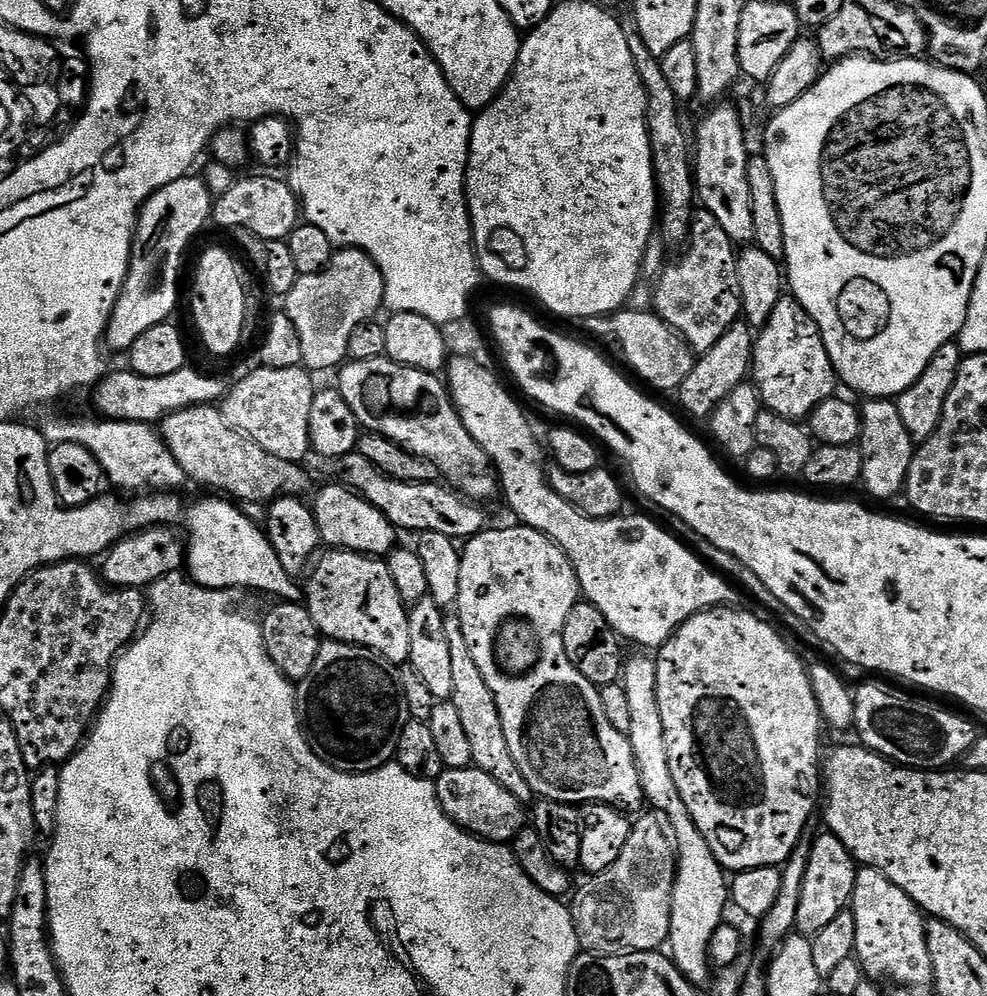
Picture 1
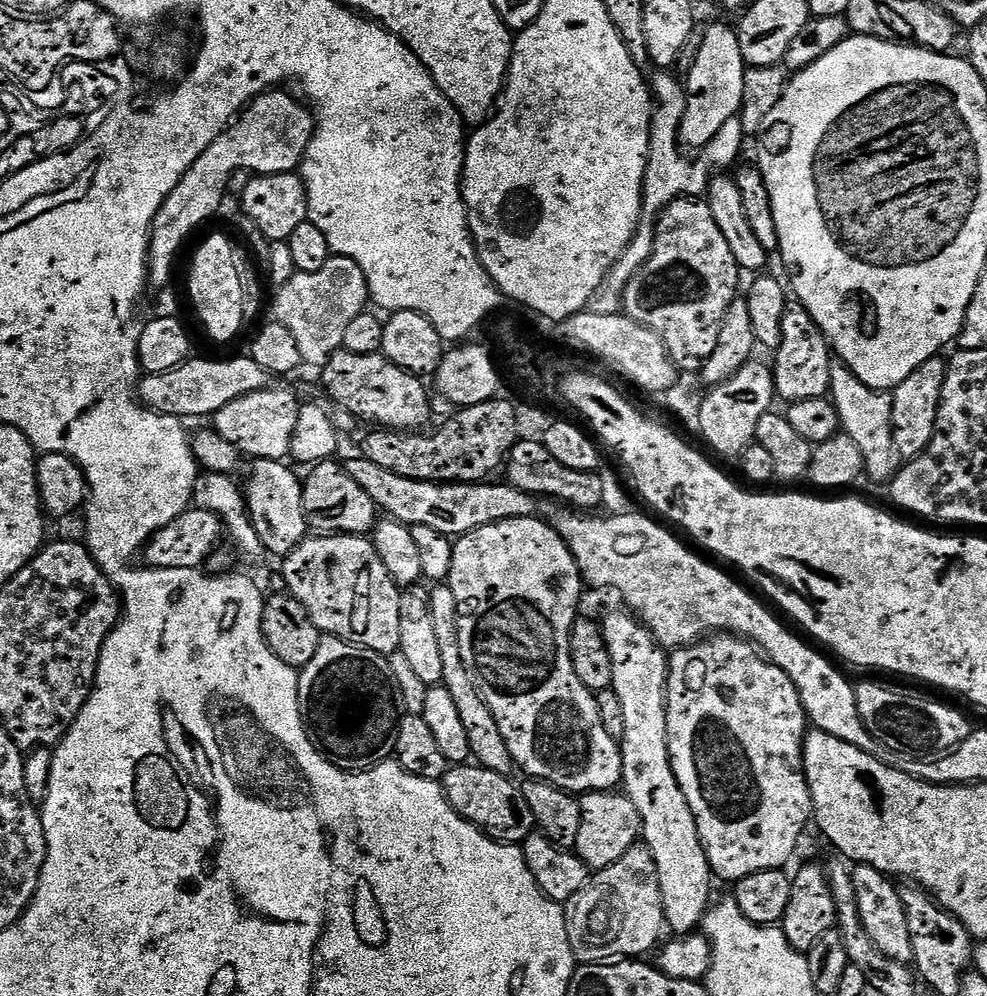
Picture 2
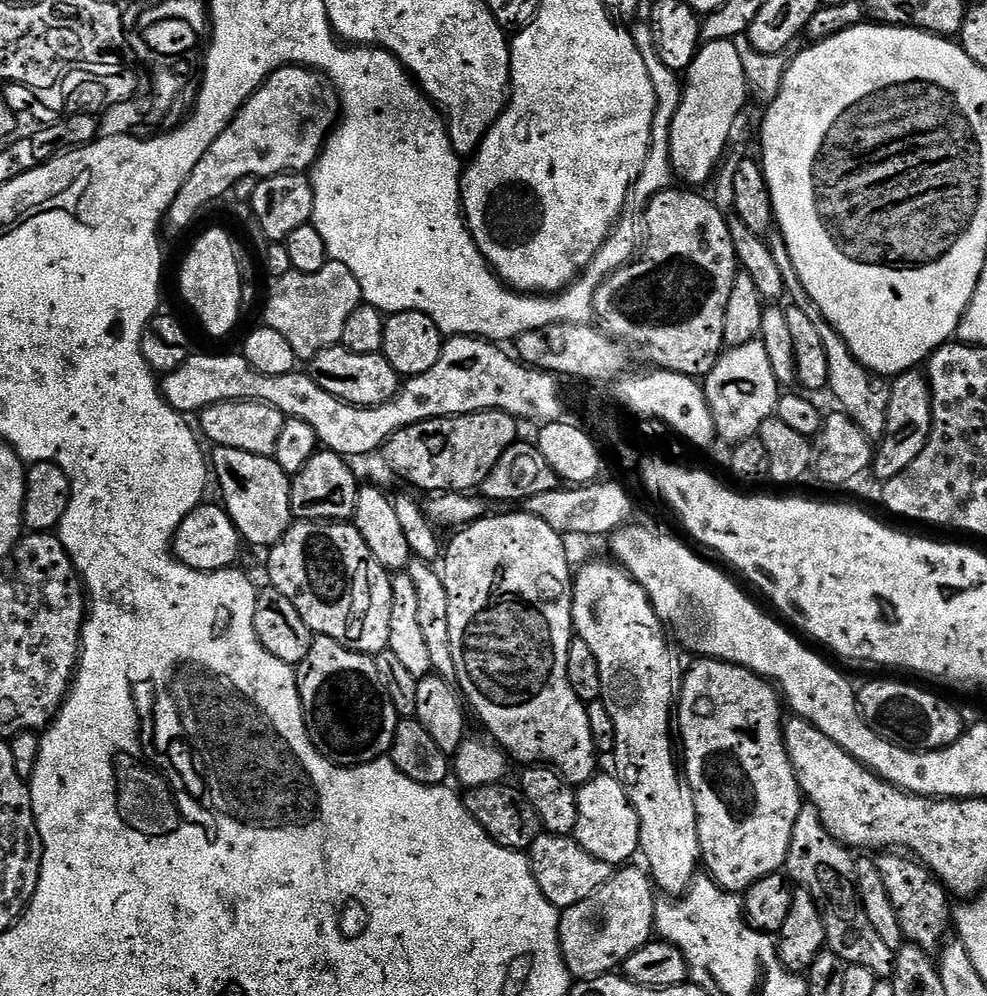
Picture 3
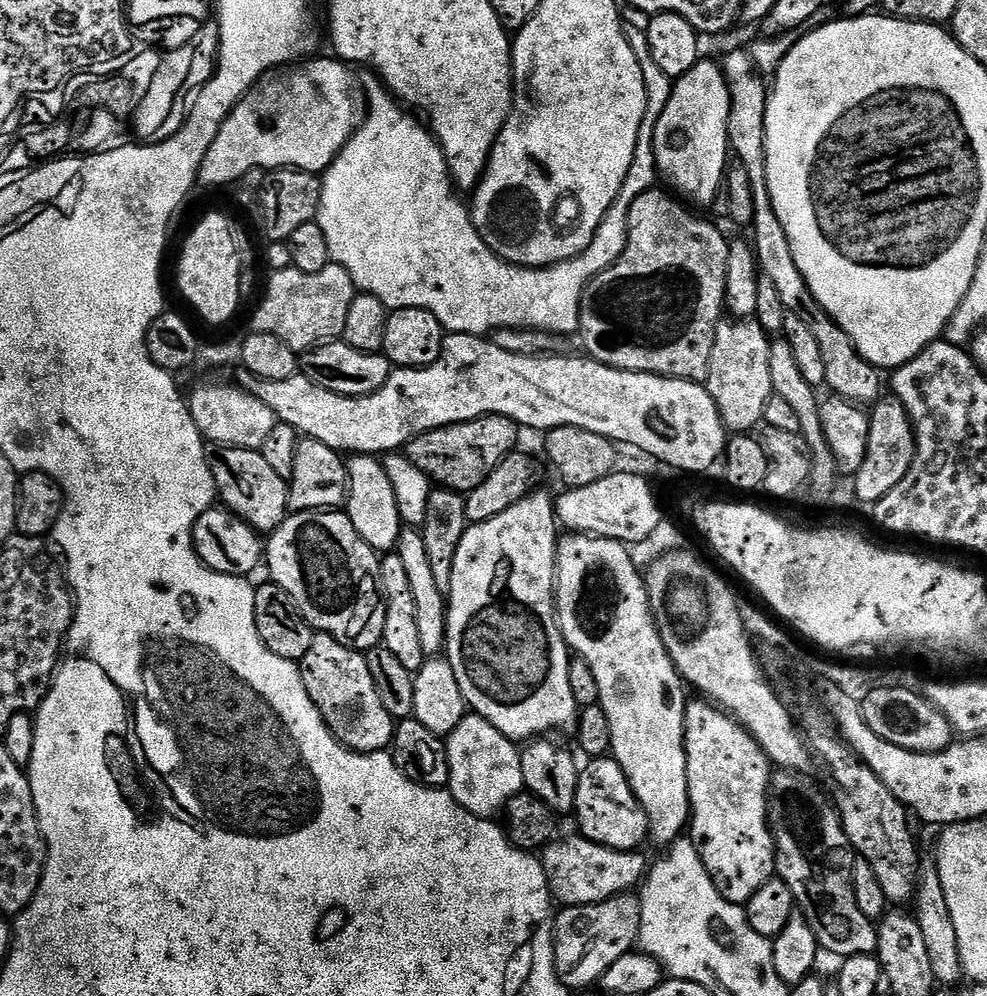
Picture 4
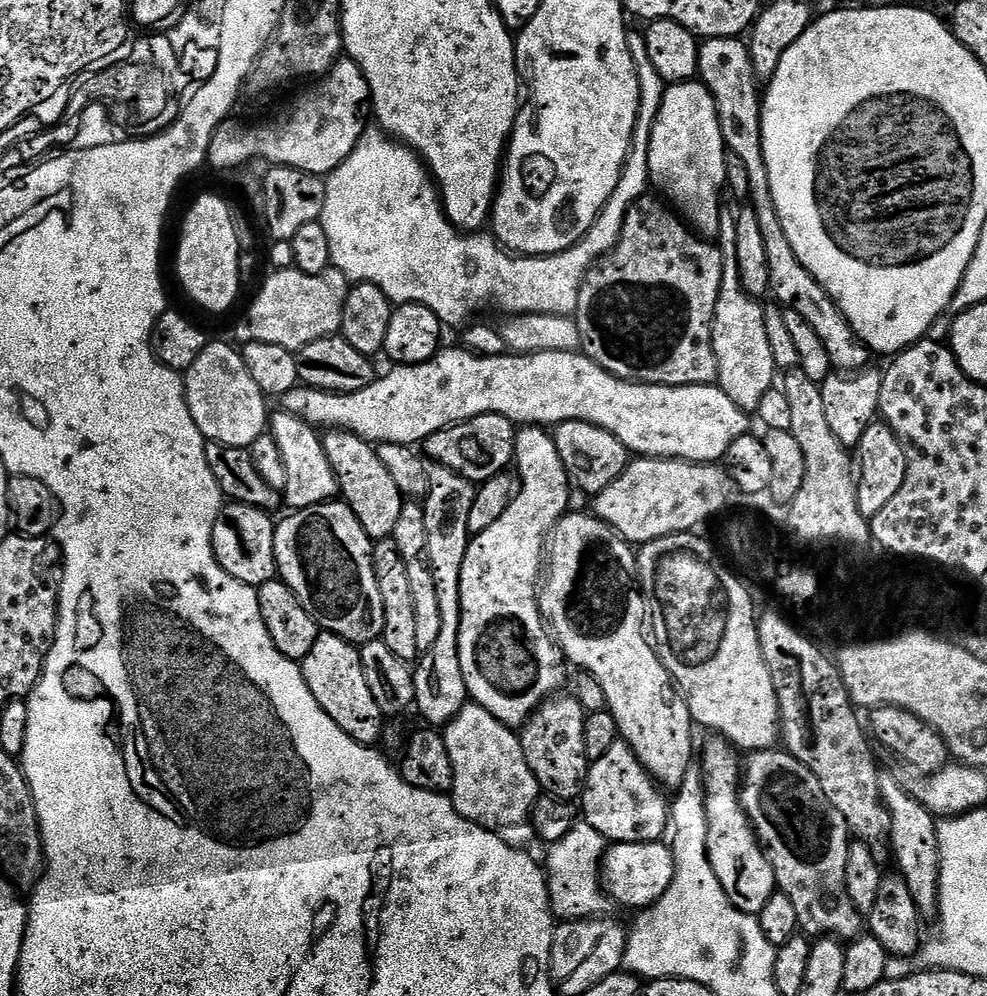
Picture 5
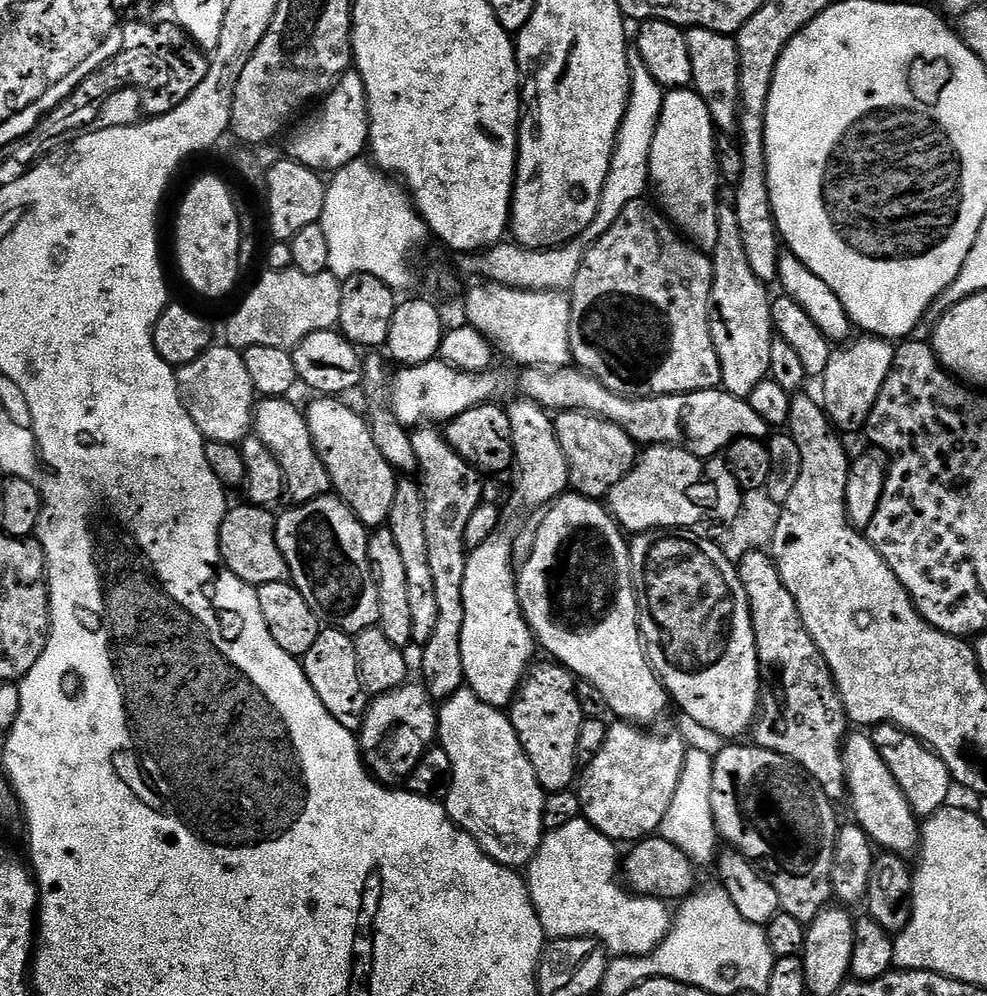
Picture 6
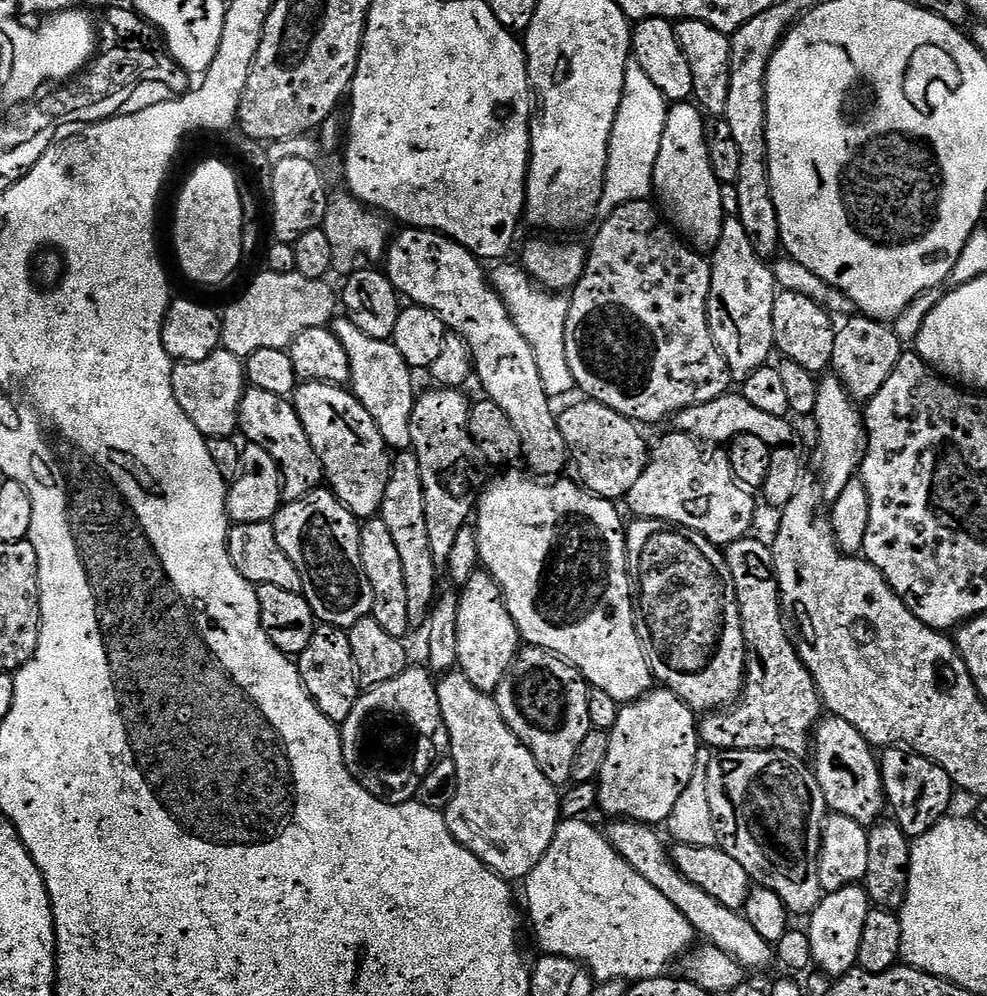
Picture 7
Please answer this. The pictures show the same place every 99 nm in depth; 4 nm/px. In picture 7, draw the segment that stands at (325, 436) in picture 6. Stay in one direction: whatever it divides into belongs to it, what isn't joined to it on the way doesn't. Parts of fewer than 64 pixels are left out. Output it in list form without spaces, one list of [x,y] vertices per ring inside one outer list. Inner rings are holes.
[[[317,380],[301,383],[294,393],[294,403],[298,418],[310,438],[310,446],[314,446],[314,454],[324,468],[327,487],[352,511],[357,521],[379,517],[380,507],[386,498],[390,452],[366,406],[362,406],[362,402],[358,402],[358,398],[347,387]]]

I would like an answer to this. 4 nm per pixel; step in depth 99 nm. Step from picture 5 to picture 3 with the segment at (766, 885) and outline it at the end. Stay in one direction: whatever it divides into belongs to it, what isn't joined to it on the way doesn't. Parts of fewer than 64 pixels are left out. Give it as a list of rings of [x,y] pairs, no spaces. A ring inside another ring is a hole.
[[[711,658],[693,659],[693,664],[689,666],[688,673],[683,673],[678,684],[678,707],[674,712],[674,720],[678,725],[678,744],[684,747],[682,752],[682,772],[686,777],[687,787],[694,806],[696,807],[696,817],[698,818],[698,838],[700,839],[700,855],[702,864],[707,875],[711,876],[717,884],[726,892],[733,894],[743,894],[754,882],[769,876],[771,872],[780,872],[787,865],[790,842],[794,834],[794,822],[798,822],[798,814],[802,807],[802,793],[800,783],[796,781],[796,771],[794,770],[788,751],[784,745],[784,729],[782,719],[780,720],[780,704],[782,708],[782,696],[779,691],[763,676],[738,667],[727,660],[713,660]]]

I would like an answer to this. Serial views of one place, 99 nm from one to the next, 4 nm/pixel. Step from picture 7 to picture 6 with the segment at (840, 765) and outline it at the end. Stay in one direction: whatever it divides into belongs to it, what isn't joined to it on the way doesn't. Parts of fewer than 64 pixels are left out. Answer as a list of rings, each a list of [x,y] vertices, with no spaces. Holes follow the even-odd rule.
[[[849,735],[843,750],[855,823],[866,830],[877,849],[894,856],[911,857],[911,852],[913,855],[919,849],[922,824],[913,814],[910,802],[906,802],[906,794],[902,794],[898,782],[894,782],[894,774],[890,774],[886,762],[882,762],[882,754],[878,754],[871,735]]]

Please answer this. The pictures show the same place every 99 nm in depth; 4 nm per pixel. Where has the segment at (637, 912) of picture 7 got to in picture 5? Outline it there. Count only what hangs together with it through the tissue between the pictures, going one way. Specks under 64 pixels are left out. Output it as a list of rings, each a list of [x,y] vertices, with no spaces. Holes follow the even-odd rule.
[[[577,822],[557,844],[551,845],[546,860],[546,875],[548,877],[548,897],[552,903],[553,913],[561,921],[590,920],[600,918],[610,908],[610,901],[604,895],[603,888],[598,883],[598,865],[604,854],[606,841],[594,826]]]

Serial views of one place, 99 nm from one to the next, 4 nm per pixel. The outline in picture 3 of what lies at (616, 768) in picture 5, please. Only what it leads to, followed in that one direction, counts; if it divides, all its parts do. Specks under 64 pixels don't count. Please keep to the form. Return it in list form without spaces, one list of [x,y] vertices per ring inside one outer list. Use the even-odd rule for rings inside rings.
[[[597,774],[585,784],[579,785],[578,826],[574,838],[594,858],[613,866],[624,866],[632,855],[640,852],[640,819],[638,810],[628,797],[628,790],[619,775],[603,776]]]

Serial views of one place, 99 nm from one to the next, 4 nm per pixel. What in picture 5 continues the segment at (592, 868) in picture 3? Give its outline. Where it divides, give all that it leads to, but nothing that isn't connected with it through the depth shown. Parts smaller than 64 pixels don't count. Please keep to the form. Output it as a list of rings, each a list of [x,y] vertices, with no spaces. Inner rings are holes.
[[[615,842],[609,843],[600,857],[598,865],[598,883],[613,905],[643,910],[656,904],[670,886],[674,878],[674,860],[671,847],[667,843]]]

